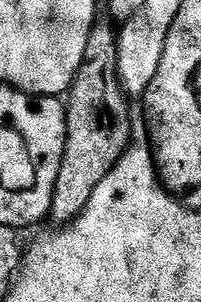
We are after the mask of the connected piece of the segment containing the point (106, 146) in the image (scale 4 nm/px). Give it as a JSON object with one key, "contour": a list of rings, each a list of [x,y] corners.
{"contour":[[[89,62],[82,65],[69,92],[69,140],[50,213],[57,224],[64,224],[84,212],[100,182],[120,161],[132,141],[130,99],[121,85],[118,71],[110,68],[93,73],[91,65]]]}

